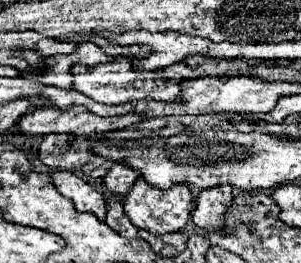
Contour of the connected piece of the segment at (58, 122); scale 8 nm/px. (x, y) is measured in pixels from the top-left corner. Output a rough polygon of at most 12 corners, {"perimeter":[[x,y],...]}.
{"perimeter":[[87,107],[35,109],[21,117],[25,135],[71,137],[127,129],[145,115],[97,117]]}

